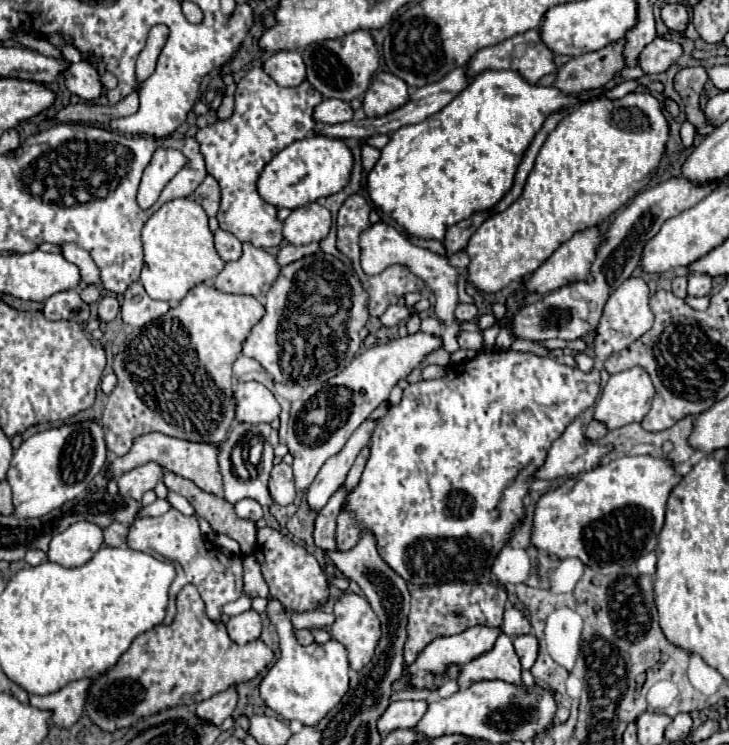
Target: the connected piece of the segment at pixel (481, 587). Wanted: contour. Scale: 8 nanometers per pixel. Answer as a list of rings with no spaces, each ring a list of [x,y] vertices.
[[[440,583],[415,589],[411,595],[411,611],[407,623],[407,641],[403,647],[405,665],[415,663],[419,651],[437,637],[459,635],[475,625],[499,627],[503,623],[503,611],[507,603],[507,591],[493,583]]]

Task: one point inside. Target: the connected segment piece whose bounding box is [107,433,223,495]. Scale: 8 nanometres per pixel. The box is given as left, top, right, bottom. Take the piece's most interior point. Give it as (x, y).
(197, 462)

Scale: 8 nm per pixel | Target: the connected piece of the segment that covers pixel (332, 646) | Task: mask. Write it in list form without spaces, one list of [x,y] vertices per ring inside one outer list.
[[[269,601],[267,613],[271,623],[277,627],[279,643],[281,643],[281,657],[273,663],[273,667],[263,677],[259,691],[267,707],[279,713],[287,721],[301,721],[303,725],[319,723],[347,693],[349,687],[349,659],[347,649],[329,639],[327,643],[311,643],[307,647],[299,645],[293,635],[289,635],[289,619],[285,611],[279,607],[279,601]]]

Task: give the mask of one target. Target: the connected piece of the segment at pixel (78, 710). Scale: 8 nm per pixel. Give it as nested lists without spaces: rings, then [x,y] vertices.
[[[95,679],[71,681],[69,685],[51,695],[29,695],[29,701],[39,709],[51,709],[53,723],[57,727],[73,727],[83,713],[83,703],[87,701],[87,691],[93,681]]]

